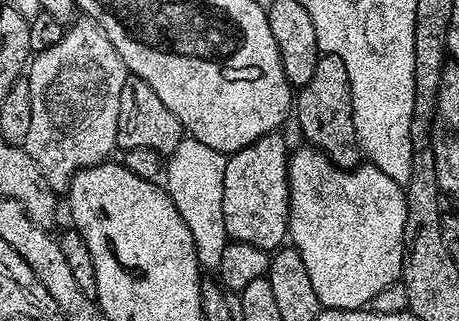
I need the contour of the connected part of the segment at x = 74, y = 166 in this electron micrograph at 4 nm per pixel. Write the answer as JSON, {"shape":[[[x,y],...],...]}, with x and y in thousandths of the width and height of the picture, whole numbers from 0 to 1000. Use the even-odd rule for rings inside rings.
{"shape":[[[176,50],[172,59],[157,65],[157,72],[137,93],[129,134],[100,156],[81,162],[76,174],[68,181],[65,199],[57,215],[57,249],[65,271],[65,421],[57,421],[57,445],[50,452],[50,464],[61,474],[65,495],[74,495],[74,508],[92,533],[100,570],[109,570],[109,583],[122,604],[137,604],[142,592],[146,592],[163,539],[172,539],[179,526],[192,526],[198,514],[220,514],[220,508],[237,498],[237,492],[246,486],[244,464],[251,467],[255,461],[253,411],[257,408],[257,358],[261,355],[266,271],[275,259],[275,246],[281,234],[281,221],[266,196],[266,184],[257,171],[248,134],[240,134],[231,97],[222,97],[222,84],[216,72],[203,65],[198,53]]]}

